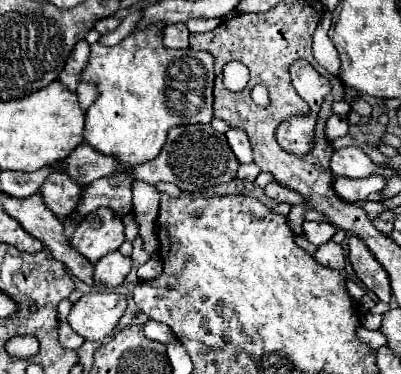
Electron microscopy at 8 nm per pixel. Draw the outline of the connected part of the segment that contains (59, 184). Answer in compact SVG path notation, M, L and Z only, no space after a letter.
M54 171L46 177L44 185L40 187L40 195L46 203L46 207L60 219L68 217L78 201L80 187L70 177L64 177L64 173Z

